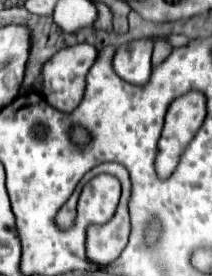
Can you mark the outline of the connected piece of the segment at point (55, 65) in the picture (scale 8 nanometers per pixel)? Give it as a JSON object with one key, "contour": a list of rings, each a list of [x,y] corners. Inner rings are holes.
{"contour":[[[81,44],[59,50],[51,62],[41,66],[41,94],[61,112],[79,106],[85,92],[85,76],[97,58],[95,46]]]}

